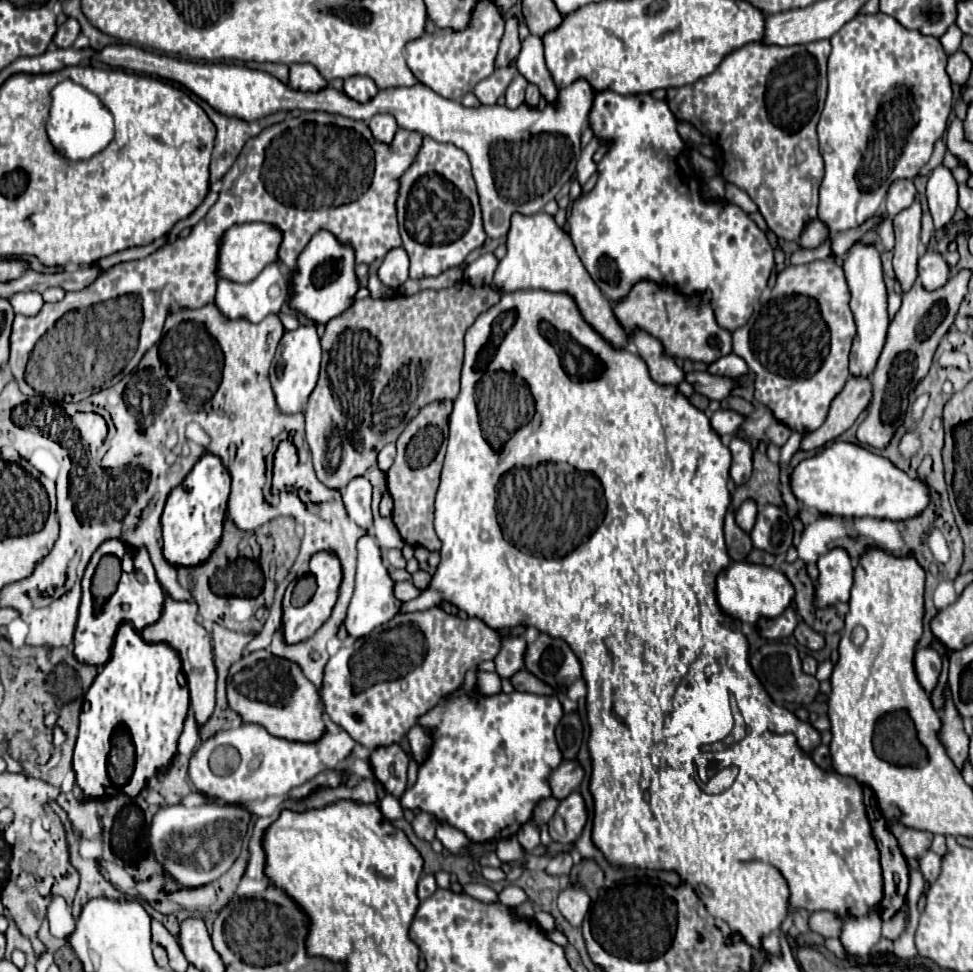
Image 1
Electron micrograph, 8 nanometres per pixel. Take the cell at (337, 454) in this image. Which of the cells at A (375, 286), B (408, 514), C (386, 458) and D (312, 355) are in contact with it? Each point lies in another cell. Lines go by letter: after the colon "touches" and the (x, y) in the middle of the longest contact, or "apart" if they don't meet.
A: touches (382, 298)
B: touches (419, 412)
C: touches (380, 450)
D: touches (318, 375)

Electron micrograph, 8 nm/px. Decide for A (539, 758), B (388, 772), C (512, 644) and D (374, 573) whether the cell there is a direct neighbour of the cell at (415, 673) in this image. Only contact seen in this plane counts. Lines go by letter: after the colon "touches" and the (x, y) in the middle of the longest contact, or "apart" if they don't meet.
A: touches (432, 707)
B: touches (386, 744)
C: touches (500, 648)
D: touches (376, 627)

